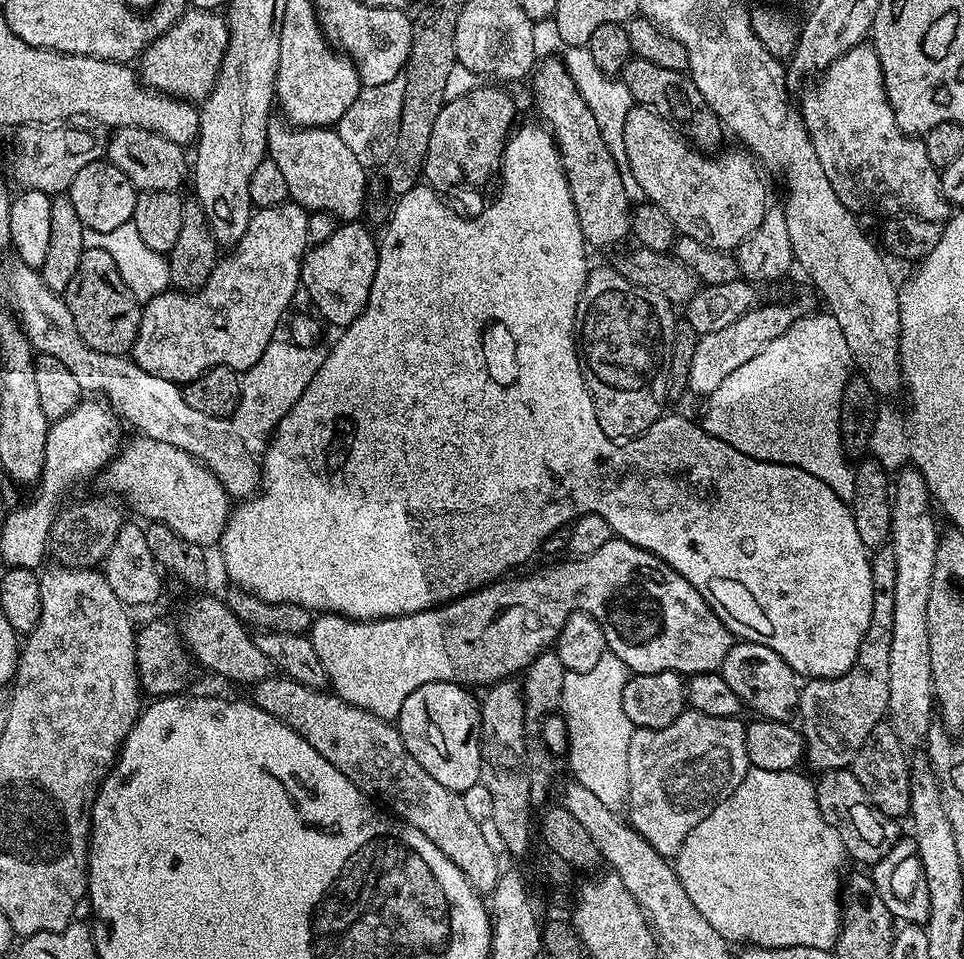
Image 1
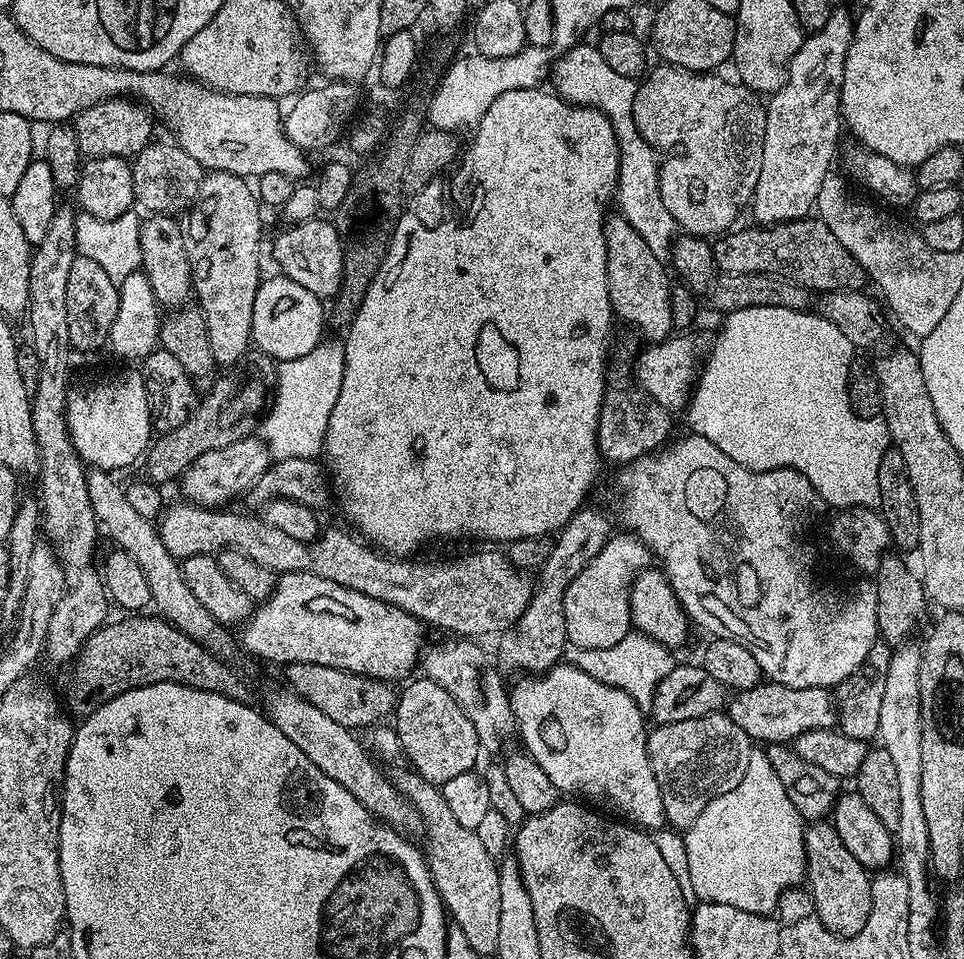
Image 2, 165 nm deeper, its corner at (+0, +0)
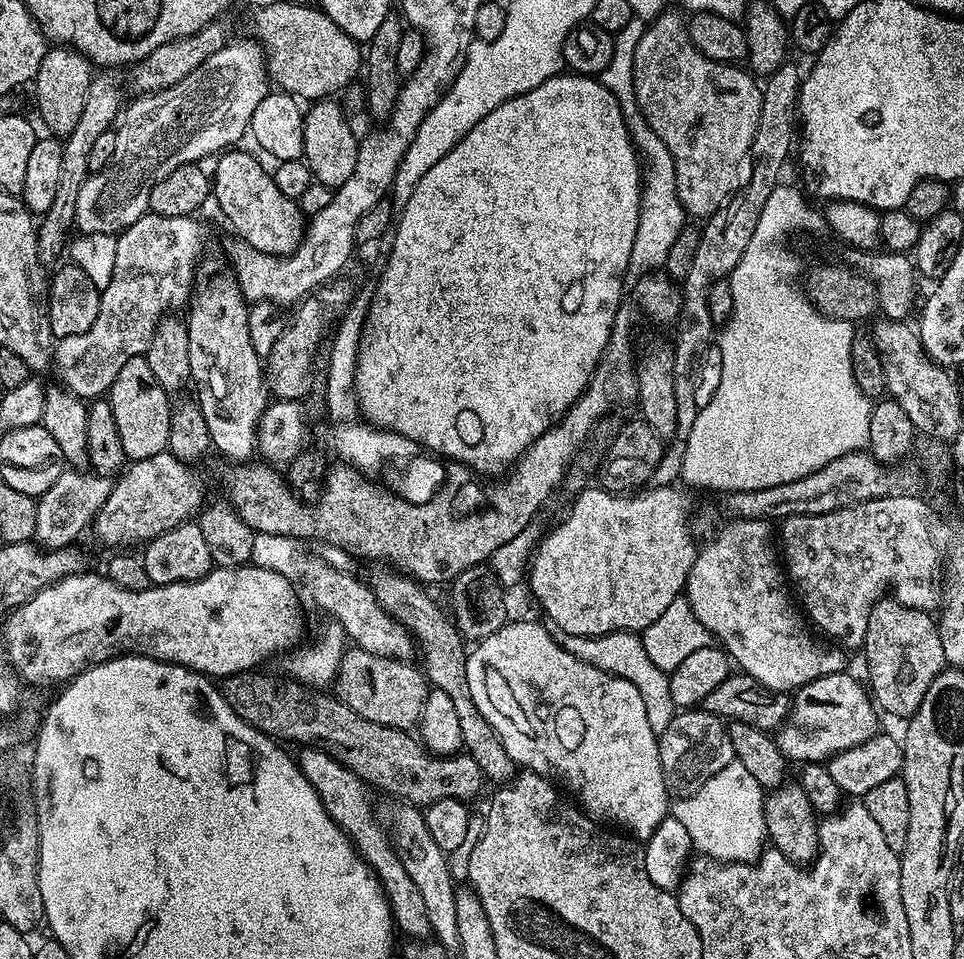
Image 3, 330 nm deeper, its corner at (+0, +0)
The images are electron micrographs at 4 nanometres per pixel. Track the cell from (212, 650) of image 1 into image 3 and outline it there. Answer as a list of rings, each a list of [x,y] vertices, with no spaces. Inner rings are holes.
[[[355,646],[349,647],[336,672],[335,695],[344,704],[348,704],[354,714],[362,714],[362,718],[370,722],[391,728],[415,729],[426,706],[430,685],[428,677],[414,665],[407,660],[395,660],[389,656],[370,654]]]

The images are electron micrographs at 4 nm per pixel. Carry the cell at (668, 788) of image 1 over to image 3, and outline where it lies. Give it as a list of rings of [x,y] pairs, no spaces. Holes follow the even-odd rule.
[[[703,710],[677,711],[670,726],[666,726],[666,730],[659,733],[658,739],[664,780],[673,793],[680,792],[676,794],[696,792],[698,786],[706,782],[706,778],[714,778],[718,770],[736,759],[728,724],[721,717]]]

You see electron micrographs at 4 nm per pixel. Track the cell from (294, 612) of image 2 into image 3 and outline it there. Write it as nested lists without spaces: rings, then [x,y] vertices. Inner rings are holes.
[[[245,566],[242,568],[217,568],[213,567],[212,571],[207,572],[202,578],[191,580],[190,582],[174,582],[173,584],[158,584],[150,586],[141,592],[134,590],[126,590],[122,586],[118,586],[113,580],[109,580],[107,575],[100,576],[93,570],[85,570],[62,578],[58,582],[54,582],[50,586],[46,586],[42,590],[38,590],[36,594],[26,602],[22,602],[22,606],[12,609],[3,617],[4,620],[4,648],[8,662],[12,669],[16,671],[16,675],[20,677],[25,685],[28,684],[54,684],[59,682],[67,682],[73,676],[77,676],[79,672],[85,672],[87,668],[94,664],[101,664],[107,660],[113,660],[115,656],[149,656],[155,660],[164,660],[167,664],[180,664],[184,668],[190,668],[194,672],[201,672],[203,676],[209,678],[223,678],[225,676],[233,676],[239,672],[253,671],[263,662],[267,656],[272,656],[275,652],[279,654],[287,653],[289,650],[297,647],[301,643],[300,635],[304,632],[304,620],[300,617],[300,600],[296,597],[293,581],[288,580],[280,573],[274,570],[264,569],[257,566]]]

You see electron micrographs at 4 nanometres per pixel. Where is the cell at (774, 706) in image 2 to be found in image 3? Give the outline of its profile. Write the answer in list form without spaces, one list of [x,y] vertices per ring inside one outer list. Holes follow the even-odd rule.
[[[845,670],[814,678],[814,682],[795,689],[790,700],[788,719],[780,725],[774,739],[780,752],[789,761],[826,762],[850,746],[858,746],[877,735],[876,712],[869,689]]]

